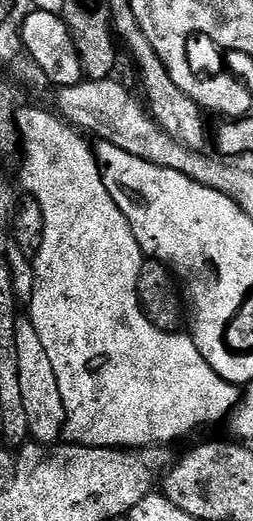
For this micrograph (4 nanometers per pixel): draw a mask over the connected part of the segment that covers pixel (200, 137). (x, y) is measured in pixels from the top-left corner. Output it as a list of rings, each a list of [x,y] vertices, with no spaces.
[[[139,22],[134,23],[134,34],[132,38],[125,36],[122,39],[125,49],[128,49],[134,58],[142,76],[142,82],[147,92],[145,99],[147,100],[149,109],[156,119],[160,128],[168,133],[178,143],[192,150],[203,151],[206,144],[206,126],[204,124],[204,112],[202,108],[196,105],[182,89],[176,87],[176,82],[172,80],[162,57],[152,47],[148,36],[144,34],[142,26]]]

